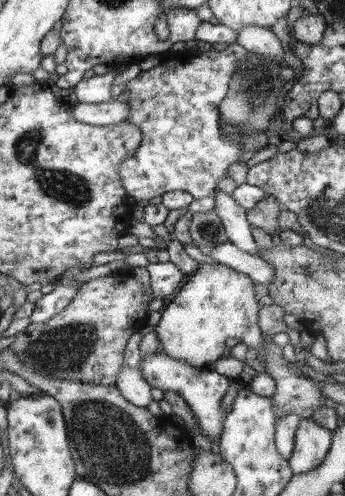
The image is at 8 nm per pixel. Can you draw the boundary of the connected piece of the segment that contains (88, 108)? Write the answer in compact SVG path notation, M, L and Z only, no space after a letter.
M111 99L99 104L78 102L77 106L73 106L71 110L79 122L87 123L90 126L110 126L127 121L130 108L132 106L127 101Z

